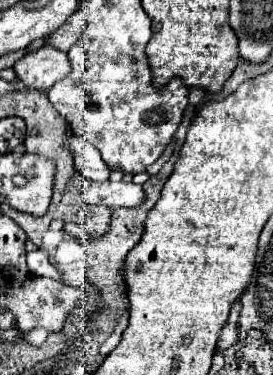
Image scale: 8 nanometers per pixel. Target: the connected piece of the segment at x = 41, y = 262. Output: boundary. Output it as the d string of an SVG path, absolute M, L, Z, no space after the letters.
M42 249L30 251L26 255L26 263L28 263L28 271L32 275L42 275L42 277L52 277L52 279L60 279L60 273L50 265L48 261L48 253Z

